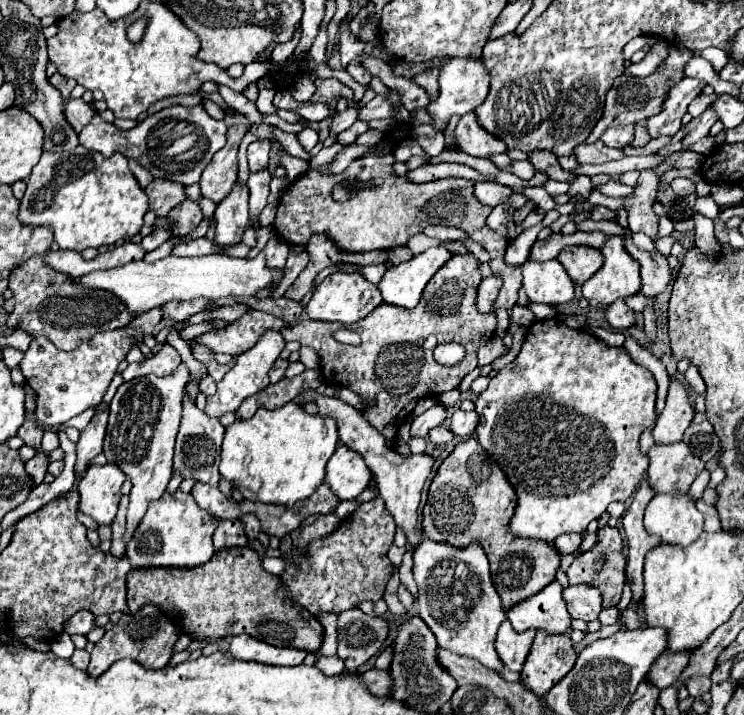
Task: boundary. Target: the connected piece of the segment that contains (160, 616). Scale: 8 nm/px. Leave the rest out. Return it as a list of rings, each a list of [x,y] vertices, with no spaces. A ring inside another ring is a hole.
[[[146,604],[136,614],[124,614],[112,626],[112,630],[106,632],[100,642],[96,642],[96,646],[90,654],[90,666],[86,672],[92,678],[98,678],[100,674],[104,674],[108,670],[110,664],[114,664],[116,660],[122,660],[122,658],[132,658],[154,670],[164,668],[164,666],[168,666],[170,656],[174,654],[172,648],[174,648],[180,632],[182,630],[160,608],[156,608],[154,604]]]

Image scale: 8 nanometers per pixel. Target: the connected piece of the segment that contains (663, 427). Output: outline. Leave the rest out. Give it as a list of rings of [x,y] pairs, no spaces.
[[[670,376],[666,408],[662,410],[658,424],[652,432],[656,444],[680,442],[684,436],[684,430],[690,426],[694,414],[696,412],[694,412],[694,406],[690,402],[690,396],[688,396],[684,384],[678,378]]]

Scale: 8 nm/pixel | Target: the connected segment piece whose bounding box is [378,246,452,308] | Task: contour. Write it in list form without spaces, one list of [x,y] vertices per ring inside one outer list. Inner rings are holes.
[[[438,246],[438,248],[428,248],[426,252],[414,256],[408,262],[402,262],[398,266],[388,266],[388,270],[384,272],[378,284],[382,300],[386,304],[414,308],[420,302],[422,290],[428,284],[428,280],[450,256],[452,254],[446,248]]]

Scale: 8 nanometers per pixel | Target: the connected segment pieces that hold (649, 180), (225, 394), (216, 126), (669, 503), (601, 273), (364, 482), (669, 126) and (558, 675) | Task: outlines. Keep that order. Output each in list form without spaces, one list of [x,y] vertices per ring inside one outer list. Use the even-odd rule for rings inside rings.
[[[648,168],[640,172],[636,192],[630,198],[610,198],[604,196],[600,190],[592,188],[588,202],[592,206],[606,206],[610,210],[624,208],[628,212],[628,226],[634,232],[644,232],[646,236],[654,238],[658,234],[658,216],[654,214],[652,206],[656,202],[656,186],[660,182],[662,172],[656,168]]]
[[[268,330],[252,350],[248,350],[248,352],[244,352],[244,354],[238,356],[238,360],[236,360],[236,364],[230,368],[230,372],[218,382],[216,394],[214,394],[212,398],[208,398],[204,412],[206,412],[208,416],[220,418],[220,416],[226,414],[226,412],[238,410],[238,406],[242,404],[244,398],[248,398],[248,396],[264,390],[264,388],[270,384],[270,380],[268,380],[268,370],[272,368],[272,364],[276,362],[276,358],[278,358],[280,352],[284,350],[284,344],[286,344],[286,340],[282,338],[280,332]]]
[[[170,106],[152,116],[146,116],[130,130],[118,130],[114,124],[104,122],[96,112],[94,118],[82,128],[78,138],[84,148],[100,152],[106,158],[114,152],[120,152],[126,158],[138,160],[146,170],[154,174],[154,178],[166,178],[188,186],[200,180],[200,174],[212,156],[226,144],[226,130],[228,126],[224,120],[210,118],[202,106]],[[174,148],[180,150],[174,152]]]
[[[688,492],[656,494],[646,506],[644,526],[662,542],[688,546],[702,532],[702,512]]]
[[[610,236],[602,250],[604,266],[582,284],[584,298],[596,310],[604,310],[618,298],[624,300],[642,290],[640,266],[628,258],[622,240],[622,236]]]
[[[338,446],[326,466],[326,482],[340,500],[358,498],[370,484],[372,472],[360,454]]]
[[[682,78],[670,92],[668,98],[664,100],[664,108],[660,114],[648,118],[644,122],[650,138],[660,138],[666,134],[676,134],[682,126],[682,116],[686,114],[686,108],[690,100],[694,100],[702,90],[706,82],[696,80],[696,78]]]
[[[538,630],[524,670],[520,672],[522,682],[536,696],[544,696],[574,668],[576,658],[578,654],[574,652],[570,634],[548,634]]]

